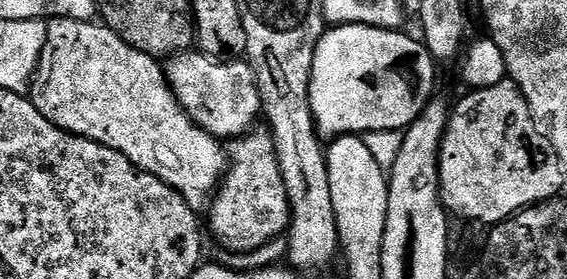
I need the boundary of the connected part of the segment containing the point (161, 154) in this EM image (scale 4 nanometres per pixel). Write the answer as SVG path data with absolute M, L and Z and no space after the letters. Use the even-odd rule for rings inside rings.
M52 19L46 23L44 49L30 80L28 98L52 125L108 145L108 149L116 149L116 153L124 153L132 165L172 185L172 189L176 189L176 193L180 193L180 197L184 197L196 212L202 213L209 208L212 196L226 174L227 148L191 121L180 101L176 101L163 64L155 56L140 53L128 45L128 41L101 22Z

